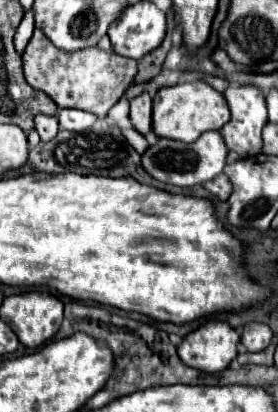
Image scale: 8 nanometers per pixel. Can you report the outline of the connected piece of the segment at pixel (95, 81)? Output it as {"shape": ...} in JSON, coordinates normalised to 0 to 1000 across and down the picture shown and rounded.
{"shape":[[[122,75],[108,104],[79,129],[86,182],[101,206],[137,221],[158,221],[209,260],[266,260],[295,269],[324,269],[345,284],[374,284],[403,255],[453,226],[475,206],[496,163],[482,143],[381,129],[360,114],[317,114],[309,124],[273,124],[237,133],[237,124],[209,124],[151,75]]]}

